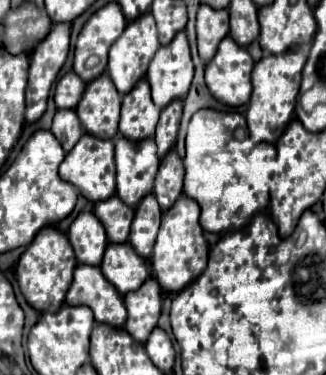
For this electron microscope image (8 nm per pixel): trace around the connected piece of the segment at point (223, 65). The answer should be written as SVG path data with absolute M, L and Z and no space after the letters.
M231 37L219 43L215 57L205 67L205 83L215 99L239 107L251 97L253 57Z

